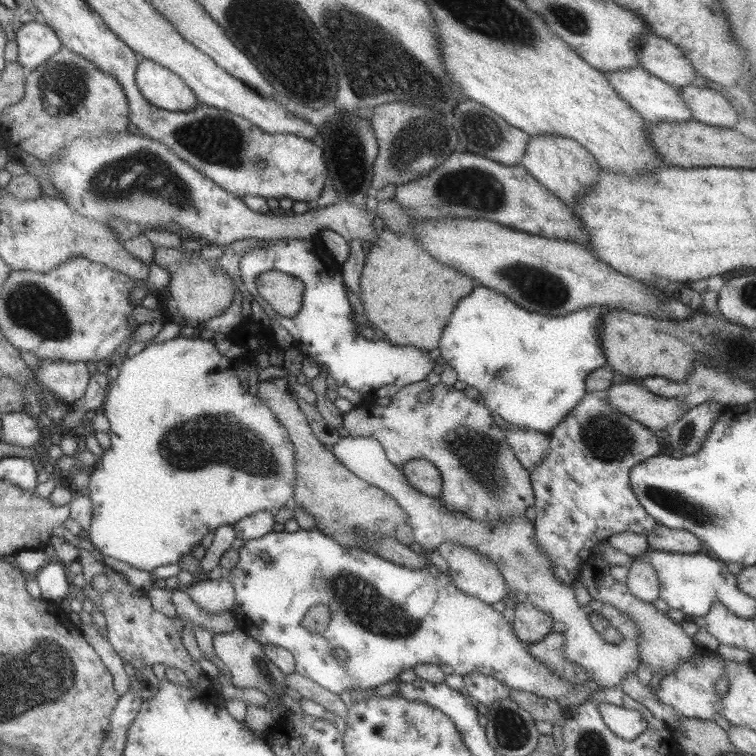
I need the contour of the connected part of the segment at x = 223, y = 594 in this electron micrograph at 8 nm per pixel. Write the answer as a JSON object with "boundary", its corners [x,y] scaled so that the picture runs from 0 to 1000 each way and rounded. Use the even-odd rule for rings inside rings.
{"boundary":[[[298,759],[290,766],[253,771],[239,779],[253,790],[261,803],[278,812],[302,808],[311,800],[311,782],[308,782],[308,774],[298,763]]]}

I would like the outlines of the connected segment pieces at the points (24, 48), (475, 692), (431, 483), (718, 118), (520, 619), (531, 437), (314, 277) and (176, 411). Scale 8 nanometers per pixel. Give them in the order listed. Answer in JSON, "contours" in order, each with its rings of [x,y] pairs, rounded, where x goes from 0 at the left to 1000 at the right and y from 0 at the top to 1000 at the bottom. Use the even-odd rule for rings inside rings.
{"contours":[[[[36,29],[24,37],[19,50],[24,58],[21,81],[42,94],[78,67],[81,57],[73,41],[58,29]]],[[[631,886],[612,893],[611,901],[619,921],[626,926],[626,931],[635,929],[646,935],[652,927],[663,923],[676,923],[673,909],[660,899],[655,899],[655,897],[631,889]]],[[[541,608],[528,618],[532,627],[549,649],[578,657],[583,651],[581,622],[565,608]]],[[[925,110],[894,115],[894,119],[898,119],[901,132],[909,138],[914,157],[922,161],[970,171],[978,156],[981,156],[960,130]]],[[[687,796],[675,815],[681,841],[696,852],[713,849],[729,836],[731,819],[705,803],[702,796]]],[[[668,561],[668,578],[676,590],[683,608],[693,622],[701,627],[706,618],[718,610],[726,595],[725,573],[709,569],[687,566],[681,562]]],[[[421,313],[393,317],[393,315],[369,316],[356,319],[345,327],[332,327],[327,329],[327,335],[321,335],[321,340],[316,343],[316,368],[321,370],[321,378],[324,378],[324,389],[349,410],[351,415],[357,422],[364,423],[372,434],[377,435],[385,446],[388,446],[388,454],[390,460],[398,466],[414,474],[421,483],[433,485],[433,493],[440,500],[440,504],[447,511],[459,511],[459,513],[480,521],[492,520],[499,528],[512,525],[520,525],[533,511],[544,508],[545,505],[554,505],[562,503],[562,497],[573,488],[573,484],[578,480],[573,478],[563,462],[554,462],[546,458],[526,458],[520,455],[501,455],[507,460],[517,460],[517,463],[501,463],[499,460],[499,452],[493,450],[485,450],[475,442],[475,431],[470,431],[470,417],[462,403],[459,389],[456,388],[456,377],[451,368],[448,357],[446,360],[433,360],[433,354],[438,352],[438,344],[440,341],[427,331],[425,317]],[[353,357],[369,357],[374,362],[382,362],[382,365],[390,365],[396,368],[401,376],[403,376],[403,384],[401,384],[401,407],[396,409],[396,413],[385,421],[372,418],[366,415],[364,410],[358,409],[356,402],[343,392],[340,384],[340,365],[345,360],[353,360]]],[[[234,444],[228,450],[209,455],[194,455],[179,471],[161,474],[155,478],[157,496],[146,503],[143,516],[135,536],[136,546],[144,557],[146,579],[144,594],[135,598],[131,611],[123,614],[122,627],[116,634],[118,661],[120,663],[122,684],[118,701],[111,709],[120,717],[135,735],[147,735],[152,741],[160,741],[176,751],[190,754],[201,759],[202,751],[216,746],[231,746],[242,733],[253,734],[253,725],[263,720],[270,706],[282,704],[288,696],[307,693],[340,676],[352,675],[365,677],[372,669],[385,663],[388,644],[390,643],[389,607],[390,595],[382,582],[380,569],[369,561],[353,537],[343,532],[340,524],[321,521],[319,505],[311,497],[311,484],[303,474],[292,471],[284,463],[284,455],[279,450],[266,447],[242,447]]]]}

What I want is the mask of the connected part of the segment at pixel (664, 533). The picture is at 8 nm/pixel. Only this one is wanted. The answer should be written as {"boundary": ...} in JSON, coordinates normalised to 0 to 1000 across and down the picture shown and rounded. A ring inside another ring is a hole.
{"boundary":[[[877,694],[856,705],[854,717],[858,726],[892,731],[921,731],[927,725],[925,712],[903,700],[886,700]]]}

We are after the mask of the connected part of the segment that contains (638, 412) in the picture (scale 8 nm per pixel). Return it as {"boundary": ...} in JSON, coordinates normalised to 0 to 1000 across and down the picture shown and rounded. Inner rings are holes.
{"boundary":[[[836,507],[806,509],[795,524],[810,542],[851,560],[865,573],[881,569],[907,544],[894,526],[864,522],[851,511]]]}

